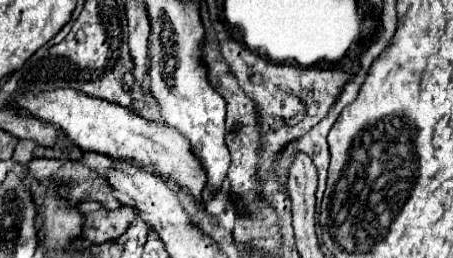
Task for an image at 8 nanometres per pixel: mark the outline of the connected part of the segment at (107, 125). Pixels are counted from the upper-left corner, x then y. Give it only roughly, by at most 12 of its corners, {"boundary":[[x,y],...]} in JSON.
{"boundary":[[70,88],[16,92],[78,148],[154,164],[200,198],[204,170],[162,122]]}

